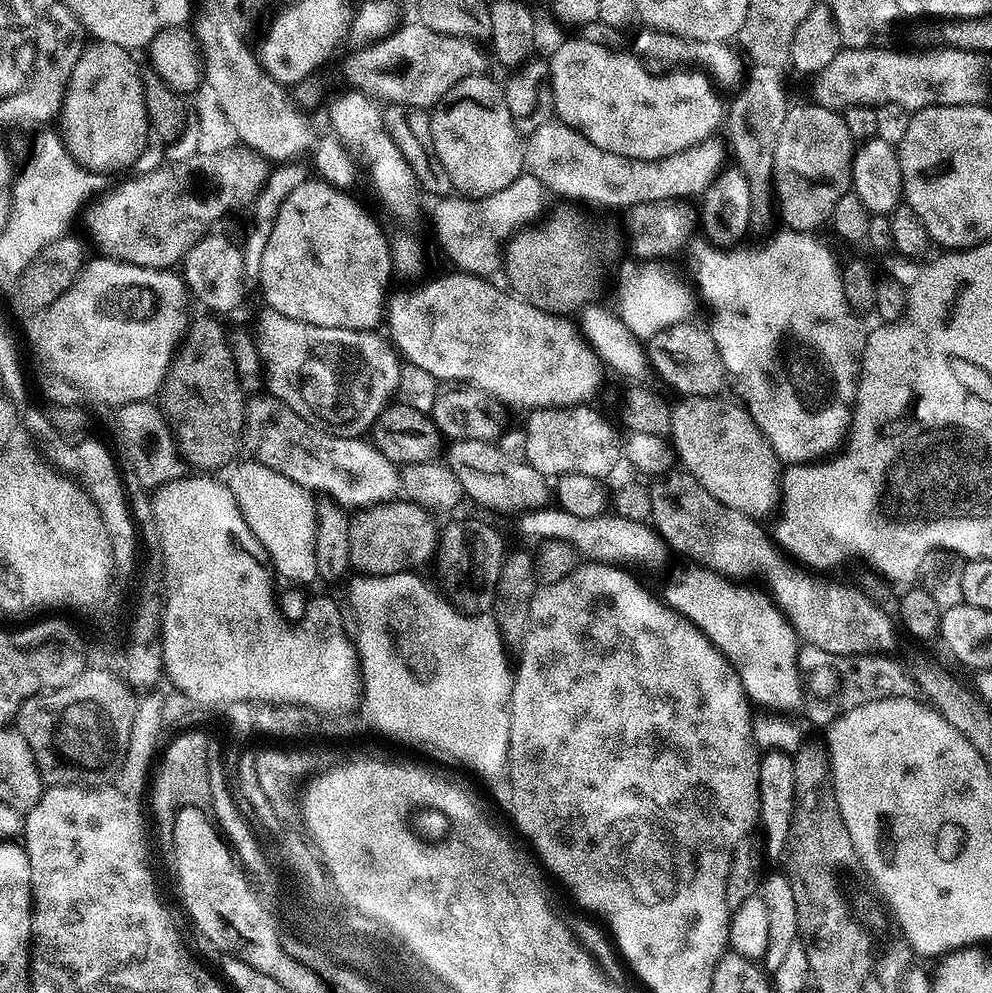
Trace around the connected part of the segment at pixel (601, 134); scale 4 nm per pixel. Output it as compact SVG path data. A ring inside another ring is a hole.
M581 38L575 40L564 40L552 52L552 76L550 72L550 83L552 86L552 97L554 98L554 106L556 107L555 115L558 117L559 123L568 124L576 132L587 138L594 146L598 146L602 150L610 154L625 156L630 160L666 160L678 154L679 152L687 152L690 148L697 148L704 141L711 140L721 131L722 125L726 119L726 100L716 93L713 77L705 74L700 70L668 70L663 74L657 74L655 71L649 70L631 51L616 52L615 47L594 45L586 42Z

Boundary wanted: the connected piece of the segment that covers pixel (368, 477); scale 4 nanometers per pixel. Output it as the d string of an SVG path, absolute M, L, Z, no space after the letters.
M280 410L280 413L265 426L260 432L260 441L256 444L255 459L265 464L270 470L274 470L283 476L289 476L298 486L307 488L313 494L321 492L324 498L335 501L345 510L362 508L358 510L372 510L377 506L388 506L393 503L396 495L401 495L402 485L400 483L400 468L390 462L376 449L375 444L364 438L347 440L326 434L310 422L306 422L298 414L287 410Z

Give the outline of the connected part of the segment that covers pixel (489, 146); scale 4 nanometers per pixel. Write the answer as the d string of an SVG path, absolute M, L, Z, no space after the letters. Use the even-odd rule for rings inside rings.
M483 75L463 80L458 86L454 86L454 90L450 90L450 94L444 96L444 105L431 113L432 137L438 158L442 166L446 166L446 174L450 174L453 189L468 198L489 196L506 190L506 186L517 180L526 168L524 162L526 144L520 131L514 126L505 89L501 85L499 88L494 81L488 79L487 75Z

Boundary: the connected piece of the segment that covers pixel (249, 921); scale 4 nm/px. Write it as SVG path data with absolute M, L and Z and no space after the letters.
M203 808L182 809L176 816L172 834L172 848L176 852L176 880L180 883L178 892L186 898L186 906L192 908L194 922L199 922L201 930L208 932L208 937L216 940L218 946L234 948L238 954L248 956L248 961L252 964L260 964L260 968L271 970L272 964L278 962L276 936L268 925L265 912L261 911L256 900L249 895L250 886L245 886L244 880L239 876L238 872L242 869L240 864L236 860L228 861L233 850L210 819L209 813Z

